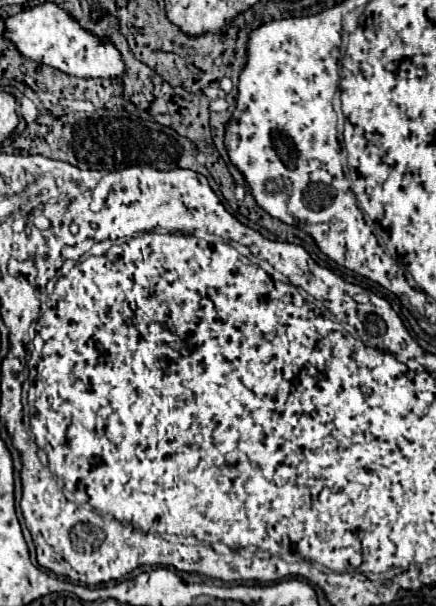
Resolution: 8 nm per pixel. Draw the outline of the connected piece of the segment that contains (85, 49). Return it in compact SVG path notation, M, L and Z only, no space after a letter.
M43 3L33 9L25 9L13 17L7 19L7 39L15 43L15 47L29 59L37 63L51 65L63 73L75 75L75 77L119 77L125 71L125 65L121 61L121 53L111 45L103 43L93 33L87 33L79 27L75 19L69 17L67 11L57 7L55 3Z

